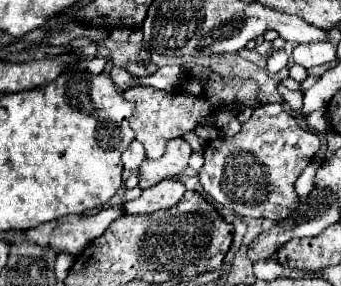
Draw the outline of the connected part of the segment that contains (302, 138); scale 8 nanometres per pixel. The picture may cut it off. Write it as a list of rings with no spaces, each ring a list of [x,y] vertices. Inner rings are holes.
[[[265,103],[257,107],[247,123],[241,125],[241,131],[229,139],[213,139],[205,145],[205,165],[199,171],[199,181],[203,189],[223,207],[235,211],[243,217],[263,217],[271,221],[285,219],[299,203],[299,197],[293,189],[295,179],[311,163],[319,151],[319,137],[311,131],[305,131],[293,115],[289,115],[281,103]]]

